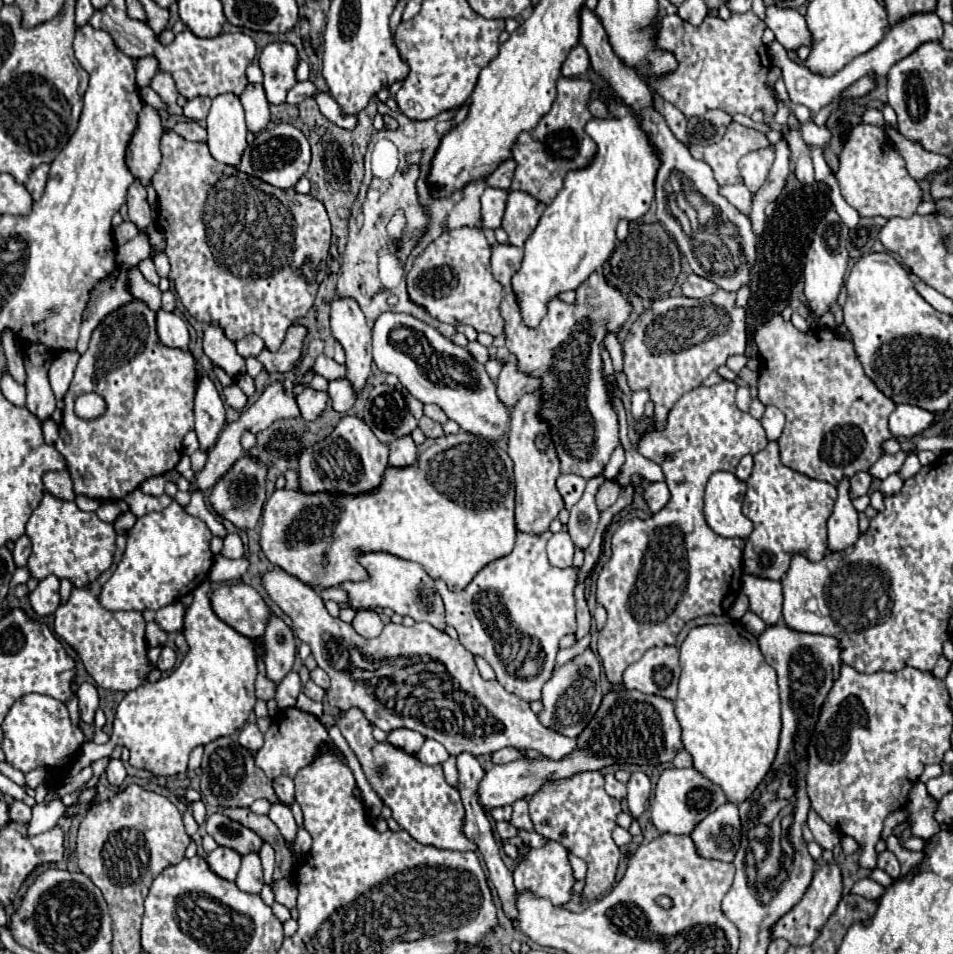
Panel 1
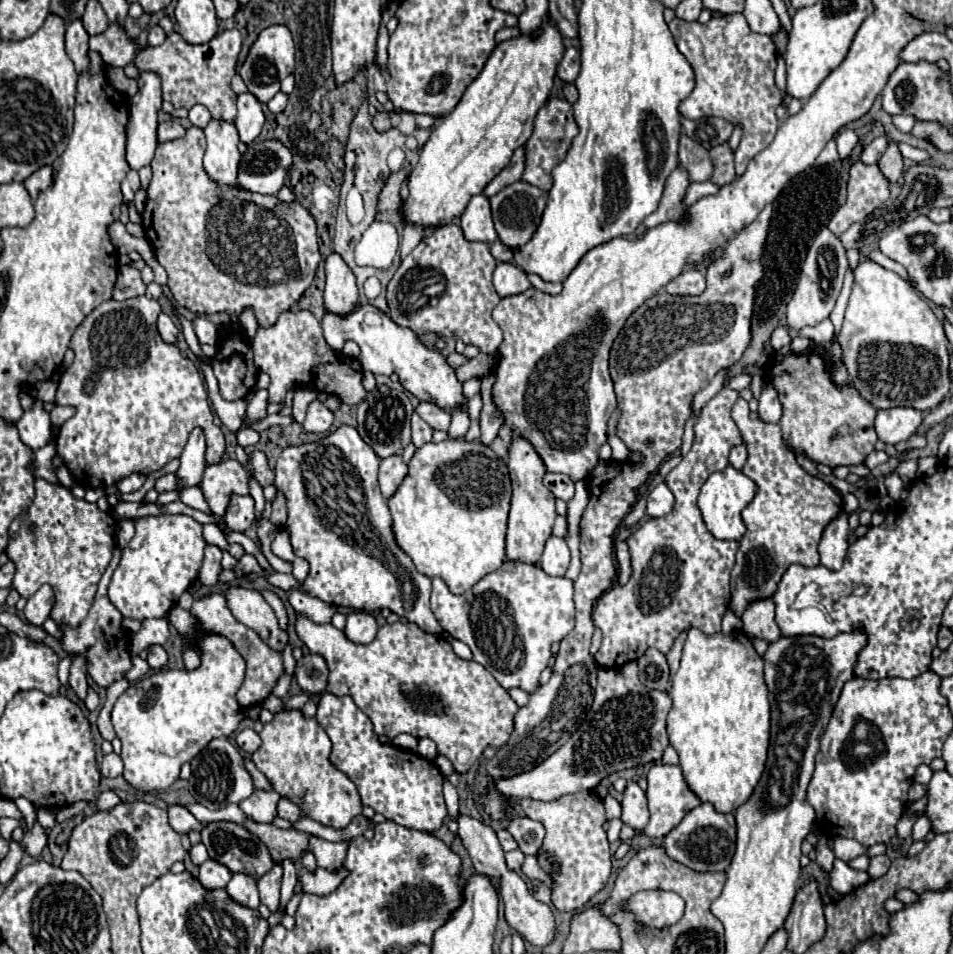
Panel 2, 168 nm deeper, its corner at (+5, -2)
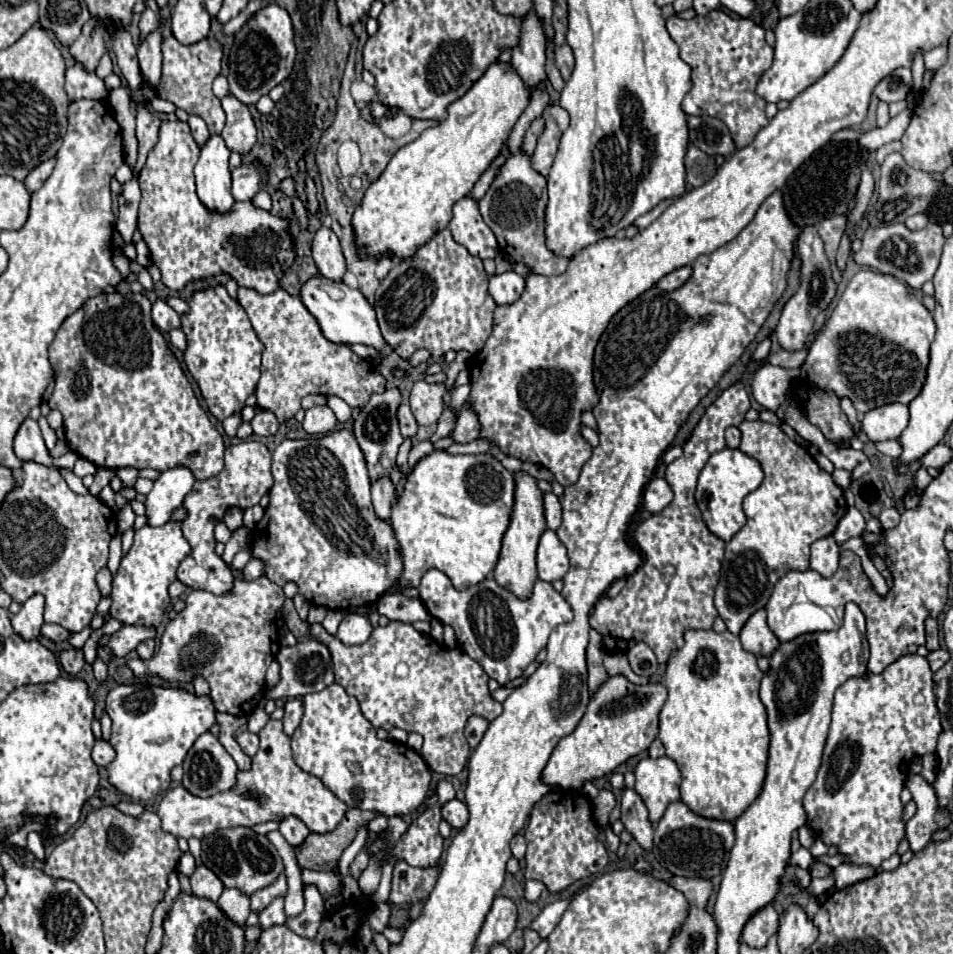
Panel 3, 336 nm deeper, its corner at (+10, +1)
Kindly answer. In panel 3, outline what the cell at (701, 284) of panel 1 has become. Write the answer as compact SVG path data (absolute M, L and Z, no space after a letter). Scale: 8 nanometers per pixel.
M685 265L685 267L679 267L679 269L671 271L671 273L665 275L663 279L659 279L659 281L657 281L657 287L663 289L663 291L675 291L675 289L679 289L689 277L691 277L691 265Z

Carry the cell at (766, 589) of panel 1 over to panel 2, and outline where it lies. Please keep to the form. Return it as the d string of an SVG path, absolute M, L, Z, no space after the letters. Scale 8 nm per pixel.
M762 598L762 600L752 600L744 614L744 632L756 638L764 638L766 642L774 642L780 638L780 628L774 622L774 602L772 598Z

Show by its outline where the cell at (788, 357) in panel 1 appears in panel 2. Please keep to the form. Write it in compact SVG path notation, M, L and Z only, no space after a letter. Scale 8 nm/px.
M820 352L776 354L768 372L772 372L768 380L778 392L778 400L784 408L778 426L782 428L784 444L796 456L802 454L814 464L832 468L864 464L878 440L874 432L874 416L878 410L868 400L862 400L860 392L850 382L836 384Z

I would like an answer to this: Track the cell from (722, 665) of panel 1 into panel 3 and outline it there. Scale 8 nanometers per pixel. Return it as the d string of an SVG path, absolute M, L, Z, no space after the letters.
M709 629L685 633L685 645L667 663L663 685L669 697L659 715L659 739L665 745L667 757L681 769L681 801L701 817L733 823L761 795L769 755L767 713L759 699L761 677L757 657L743 651L739 637L729 631L715 633Z

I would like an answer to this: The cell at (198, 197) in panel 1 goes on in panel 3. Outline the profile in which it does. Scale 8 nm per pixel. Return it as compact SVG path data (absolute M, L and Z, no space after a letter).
M183 109L175 111L179 121L163 121L159 129L159 141L151 149L145 167L139 173L139 187L141 187L141 205L139 205L139 219L137 229L143 235L143 241L149 249L151 263L159 267L161 281L171 289L179 291L187 283L201 279L201 277L213 277L219 273L229 273L241 287L251 287L259 293L273 293L279 287L283 271L295 261L295 253L291 249L293 239L287 233L289 221L281 217L273 217L269 211L255 209L251 201L235 203L231 213L211 213L203 207L203 203L197 199L195 193L195 179L193 179L193 167L199 157L199 145L195 143L191 129L187 123L187 113Z

